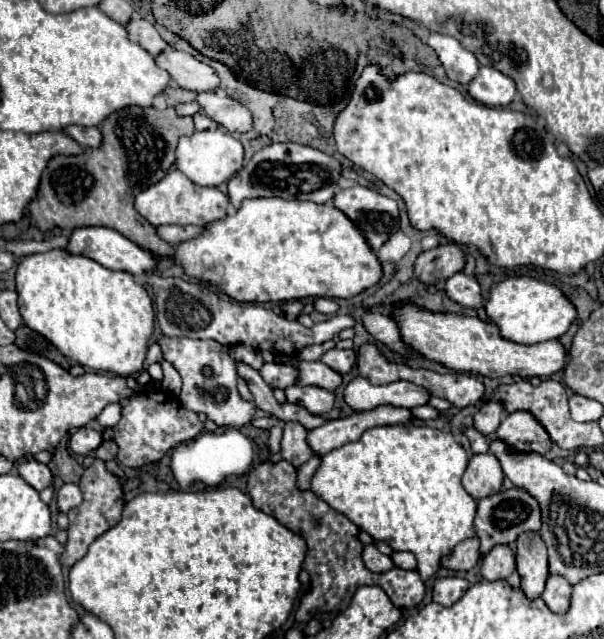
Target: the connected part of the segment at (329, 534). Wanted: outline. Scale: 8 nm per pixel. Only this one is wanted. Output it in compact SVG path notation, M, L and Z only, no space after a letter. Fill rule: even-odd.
M280 459L278 463L270 463L270 461L264 461L252 467L247 474L247 494L252 497L254 501L254 507L276 517L284 527L288 527L290 531L298 533L300 537L306 539L308 543L308 553L306 553L306 559L304 559L304 569L310 573L310 591L302 597L300 601L300 609L298 613L302 611L324 611L324 613L340 613L348 607L354 591L362 585L378 585L386 591L386 595L390 597L390 601L400 607L400 609L412 609L412 607L418 607L422 603L422 597L424 597L424 583L420 579L420 575L416 571L410 571L410 575L376 575L372 573L370 569L366 569L364 561L362 561L362 549L364 549L364 543L358 539L358 533L360 529L342 513L338 513L336 509L332 509L324 499L320 499L318 495L314 495L310 489L308 491L302 491L298 489L296 485L296 467L284 459Z

